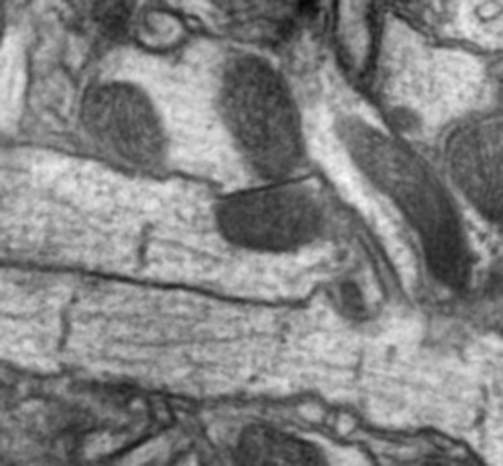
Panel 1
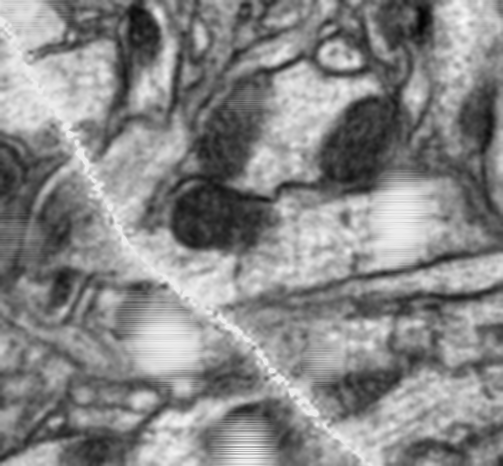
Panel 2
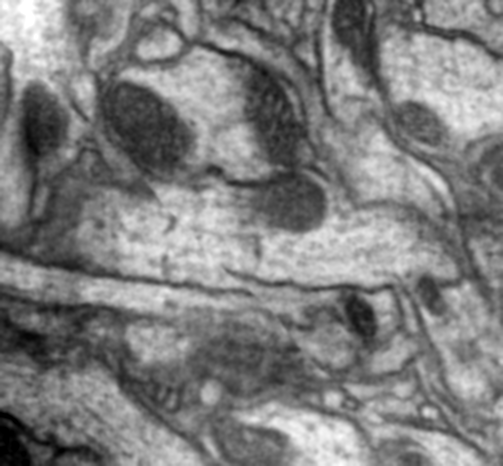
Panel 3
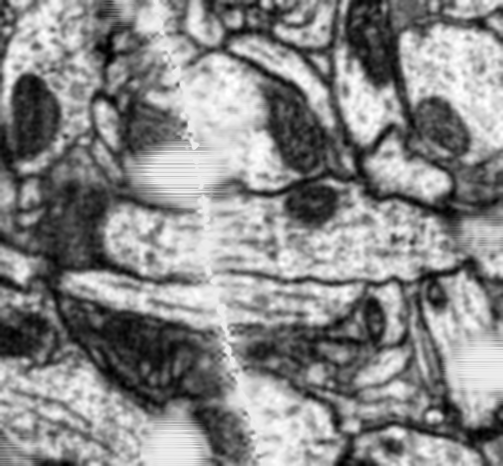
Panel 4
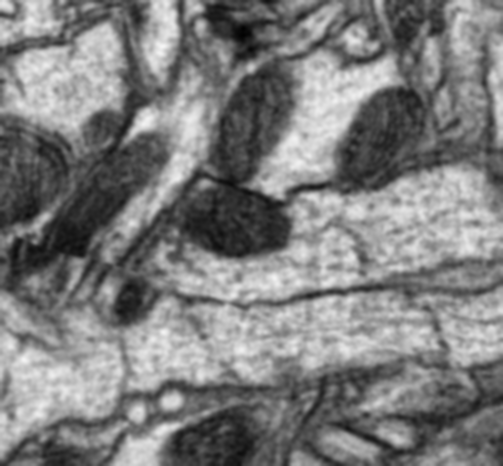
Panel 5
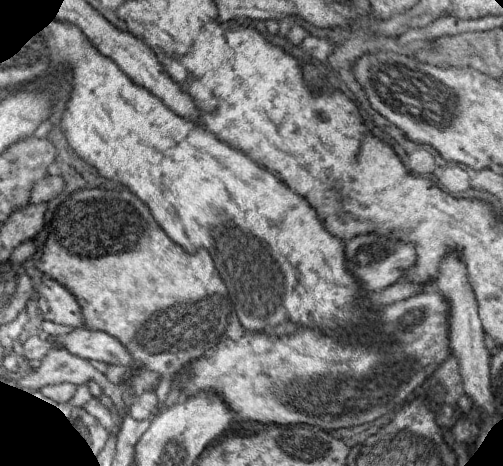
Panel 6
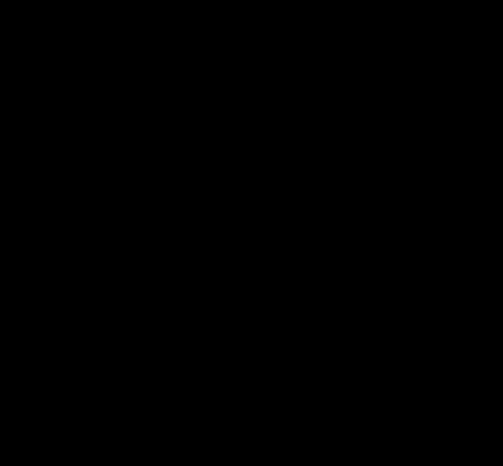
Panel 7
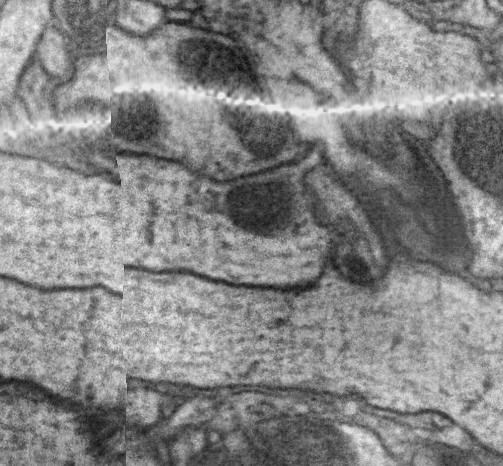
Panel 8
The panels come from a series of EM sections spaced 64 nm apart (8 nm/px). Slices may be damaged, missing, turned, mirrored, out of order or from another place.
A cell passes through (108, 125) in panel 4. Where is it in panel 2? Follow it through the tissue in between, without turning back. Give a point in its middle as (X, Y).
(415, 93)

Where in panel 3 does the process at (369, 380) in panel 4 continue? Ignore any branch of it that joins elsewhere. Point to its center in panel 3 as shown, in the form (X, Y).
(394, 357)

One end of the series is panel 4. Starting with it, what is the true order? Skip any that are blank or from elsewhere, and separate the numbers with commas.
4, 3, 2, 6, 5, 1, 8

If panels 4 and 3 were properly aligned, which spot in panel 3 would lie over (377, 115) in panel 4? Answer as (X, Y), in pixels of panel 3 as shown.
(365, 115)

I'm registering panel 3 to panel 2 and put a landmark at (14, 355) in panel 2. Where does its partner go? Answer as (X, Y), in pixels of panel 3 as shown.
(471, 353)

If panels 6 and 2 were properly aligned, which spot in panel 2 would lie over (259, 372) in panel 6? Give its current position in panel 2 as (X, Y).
(154, 157)

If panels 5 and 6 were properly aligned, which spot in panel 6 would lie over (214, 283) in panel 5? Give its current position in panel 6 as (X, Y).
(302, 234)

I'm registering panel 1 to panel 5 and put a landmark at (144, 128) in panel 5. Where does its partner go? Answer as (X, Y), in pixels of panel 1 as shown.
(373, 126)

